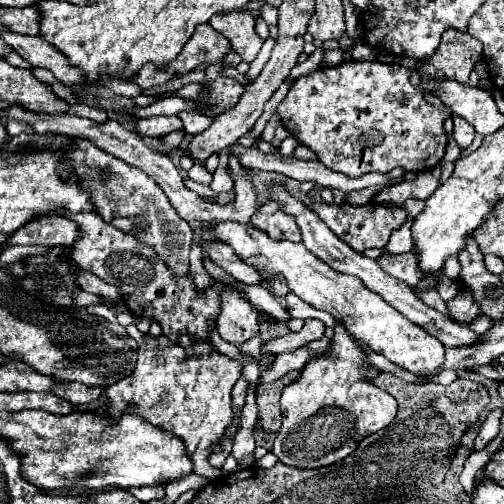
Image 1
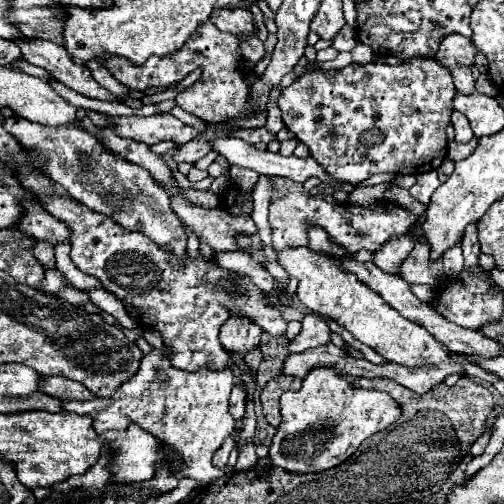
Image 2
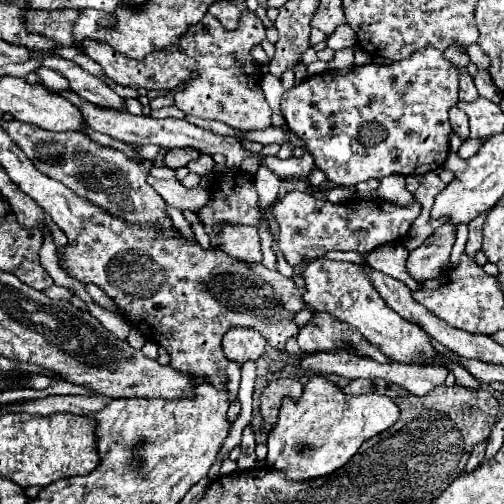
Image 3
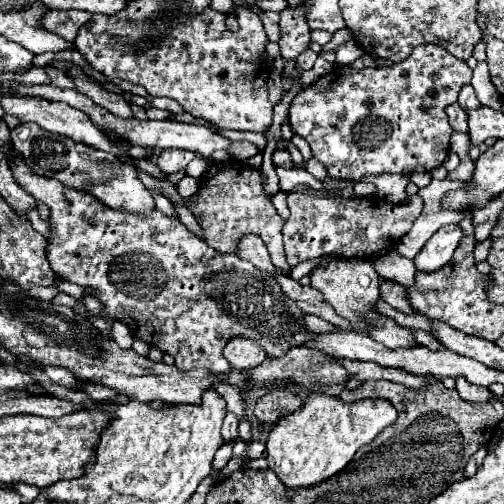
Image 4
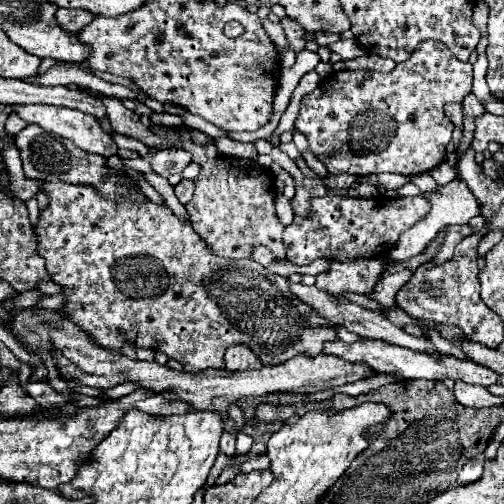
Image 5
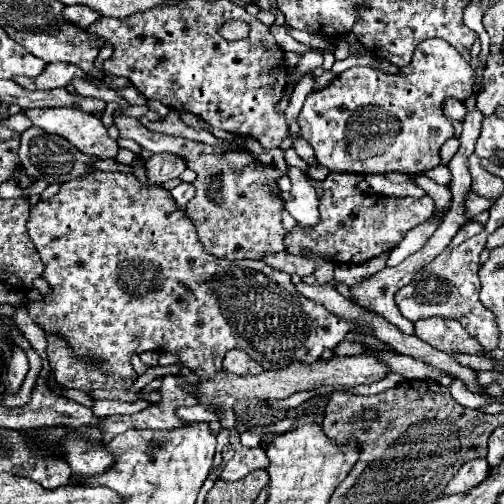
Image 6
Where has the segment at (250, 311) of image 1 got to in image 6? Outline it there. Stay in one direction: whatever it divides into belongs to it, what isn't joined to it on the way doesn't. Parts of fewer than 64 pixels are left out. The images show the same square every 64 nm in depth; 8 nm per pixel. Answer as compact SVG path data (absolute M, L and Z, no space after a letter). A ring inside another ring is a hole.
M230 350L224 356L224 370L232 374L260 374L262 368L256 364L246 352L242 350Z

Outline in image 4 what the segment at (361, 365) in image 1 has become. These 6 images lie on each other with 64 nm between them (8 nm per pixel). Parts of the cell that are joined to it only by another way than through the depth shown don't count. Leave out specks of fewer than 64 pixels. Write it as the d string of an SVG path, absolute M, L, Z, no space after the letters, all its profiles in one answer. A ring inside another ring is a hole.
M312 392L296 412L280 416L270 430L266 444L268 468L272 468L286 486L316 484L344 470L358 448L372 442L396 418L398 410L382 398L346 404L338 396Z

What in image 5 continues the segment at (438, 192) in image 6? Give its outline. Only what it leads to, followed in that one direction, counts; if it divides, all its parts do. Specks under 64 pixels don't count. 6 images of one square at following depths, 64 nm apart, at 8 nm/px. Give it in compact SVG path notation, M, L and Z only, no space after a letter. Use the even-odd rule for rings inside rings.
M416 174L410 178L410 182L414 182L422 192L434 192L438 188L436 180L430 174Z

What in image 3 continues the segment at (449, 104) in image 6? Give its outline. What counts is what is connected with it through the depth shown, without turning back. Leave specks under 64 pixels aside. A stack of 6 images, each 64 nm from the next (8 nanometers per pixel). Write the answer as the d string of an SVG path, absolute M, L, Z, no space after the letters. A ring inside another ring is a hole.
M452 106L450 108L450 124L452 124L452 130L462 138L466 140L470 136L470 128L468 128L468 116L464 112L460 112L460 108Z

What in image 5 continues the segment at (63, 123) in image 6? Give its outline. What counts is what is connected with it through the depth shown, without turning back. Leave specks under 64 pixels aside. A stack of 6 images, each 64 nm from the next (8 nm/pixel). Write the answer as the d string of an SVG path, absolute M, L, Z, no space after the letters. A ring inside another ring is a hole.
M12 104L12 110L28 124L38 124L42 126L46 132L52 132L56 136L64 136L68 140L72 140L78 148L84 148L86 152L92 154L102 154L102 156L112 156L118 152L118 146L114 144L112 136L108 136L100 124L96 122L94 116L88 116L84 112L76 112L72 108L64 108L64 106L48 106L48 104Z

